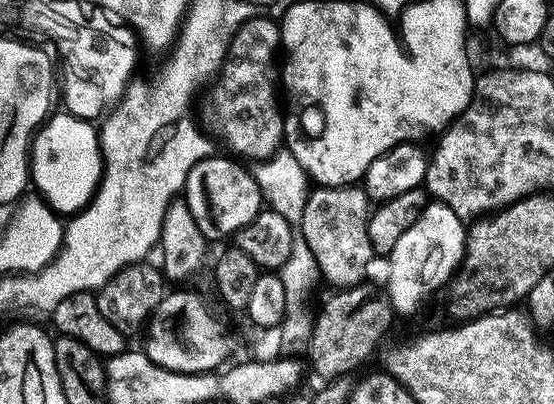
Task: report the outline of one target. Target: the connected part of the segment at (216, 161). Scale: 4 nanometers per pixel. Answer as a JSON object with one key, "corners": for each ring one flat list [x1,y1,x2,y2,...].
{"corners":[[211,154,194,164,186,179,184,202,196,218,196,226,205,234,207,241,233,237,249,226,264,208,262,191,254,181,253,171,241,168,235,159]]}

